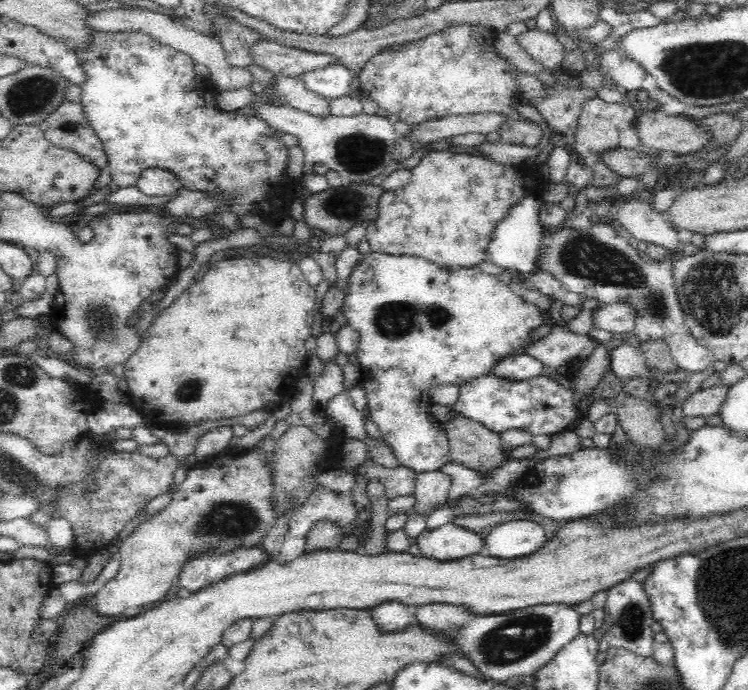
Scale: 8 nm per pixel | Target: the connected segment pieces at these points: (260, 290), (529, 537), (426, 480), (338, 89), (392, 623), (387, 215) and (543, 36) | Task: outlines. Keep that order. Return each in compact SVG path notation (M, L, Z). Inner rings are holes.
M236 256L216 262L216 265L198 276L192 283L167 307L161 310L154 321L149 324L146 332L140 337L136 350L122 360L124 375L128 381L128 391L132 400L138 402L140 411L146 413L146 421L152 424L158 422L175 422L184 424L200 424L207 420L231 419L247 415L261 409L275 410L285 401L289 401L295 390L295 383L304 375L305 361L308 354L304 347L306 339L313 335L312 317L316 307L315 289L306 281L297 263L284 259L266 258L258 256Z
M530 520L499 523L484 534L488 534L486 550L494 558L530 556L547 541L542 526Z
M440 470L417 474L415 480L415 498L418 513L428 513L432 504L440 504L449 496L451 478Z
M340 62L304 73L303 79L310 90L322 94L327 100L348 94L351 82L350 69Z
M384 600L384 602L378 602L376 606L370 607L369 611L382 632L398 632L413 622L408 608L401 602Z
M431 151L411 169L411 178L406 186L384 191L380 196L376 218L369 222L366 239L371 245L371 252L418 257L451 268L474 267L490 260L488 245L492 242L497 224L506 220L513 208L524 199L534 198L538 204L543 204L549 184L549 177L543 176L540 167L535 164L504 165L482 155Z
M537 28L528 29L516 37L518 45L538 63L543 70L551 72L561 67L565 50L555 35Z

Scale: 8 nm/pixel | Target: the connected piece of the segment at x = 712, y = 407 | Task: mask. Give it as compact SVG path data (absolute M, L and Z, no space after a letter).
M718 382L712 388L694 392L683 406L683 415L691 420L717 414L726 402L731 388L732 386L723 386Z

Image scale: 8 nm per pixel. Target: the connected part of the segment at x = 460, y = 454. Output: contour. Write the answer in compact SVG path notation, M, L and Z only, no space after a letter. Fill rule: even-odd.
M455 406L449 410L449 420L442 426L445 429L450 444L451 460L462 463L470 468L479 468L480 470L490 470L494 466L502 463L500 436L490 432L484 425L458 413Z

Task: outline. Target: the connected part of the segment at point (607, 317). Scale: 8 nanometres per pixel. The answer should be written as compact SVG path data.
M601 303L592 312L592 325L618 337L630 337L634 328L632 309L622 303Z

